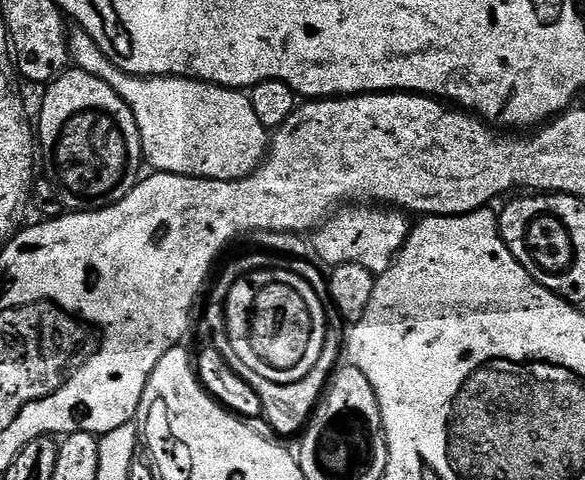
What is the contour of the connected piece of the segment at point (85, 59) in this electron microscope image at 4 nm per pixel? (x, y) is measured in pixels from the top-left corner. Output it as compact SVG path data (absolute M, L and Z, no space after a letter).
M77 25L67 26L66 40L70 62L77 70L92 73L92 77L100 77L126 102L132 109L132 117L136 117L136 125L142 138L142 153L147 164L150 163L155 172L164 175L190 175L193 179L215 179L216 181L232 181L243 179L255 171L268 150L268 129L260 125L252 101L245 90L233 87L217 87L215 83L201 83L198 79L178 79L175 75L168 77L151 77L145 79L139 75L124 73L88 37L88 33Z

